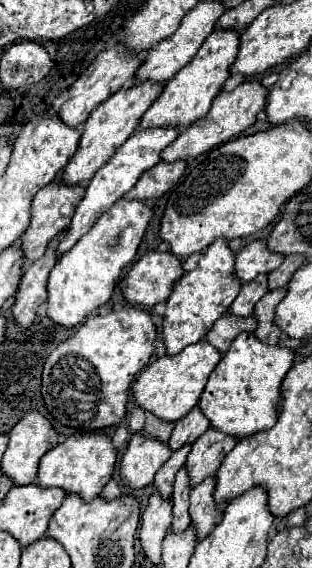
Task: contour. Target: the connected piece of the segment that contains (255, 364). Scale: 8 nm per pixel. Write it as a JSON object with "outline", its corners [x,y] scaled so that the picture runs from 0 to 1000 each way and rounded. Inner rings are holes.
{"outline":[[[772,585],[676,655],[638,704],[638,718],[670,736],[676,754],[734,764],[753,775],[779,775],[875,754],[888,739],[881,715],[894,708],[894,680],[933,648],[933,637],[939,620],[926,613],[894,606],[862,609],[824,599],[811,588]]]}

